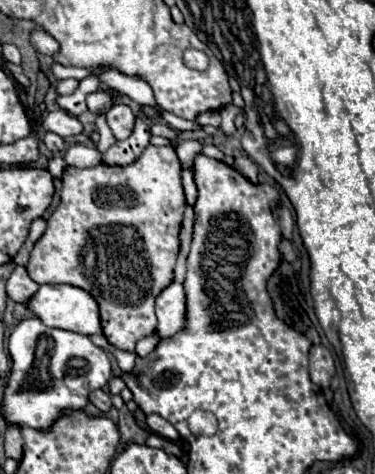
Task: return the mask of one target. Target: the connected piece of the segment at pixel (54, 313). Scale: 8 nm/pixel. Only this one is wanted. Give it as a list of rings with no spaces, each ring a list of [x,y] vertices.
[[[44,284],[26,302],[26,306],[28,306],[28,310],[34,312],[34,316],[38,316],[42,320],[42,324],[46,324],[50,328],[62,328],[62,330],[70,330],[70,332],[78,332],[78,334],[100,334],[102,332],[98,304],[82,288],[74,288],[68,284],[56,284],[56,286]]]

